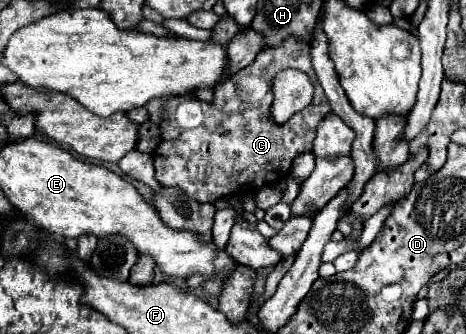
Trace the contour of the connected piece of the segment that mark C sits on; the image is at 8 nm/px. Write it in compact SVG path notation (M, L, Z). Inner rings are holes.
M292 39L292 43L284 43L284 47L262 49L250 65L230 76L226 83L217 85L212 104L202 102L201 106L208 108L207 115L213 108L218 108L218 117L204 117L200 127L182 129L174 117L176 105L178 97L154 97L146 105L148 121L156 123L162 133L162 143L154 151L156 179L164 187L178 187L184 195L204 203L214 203L216 199L234 193L258 191L266 185L274 187L284 181L288 177L292 159L300 153L312 151L316 127L324 115L330 113L328 99L310 65L310 47L296 43L296 39ZM292 57L300 57L298 71L304 71L310 77L314 85L314 99L286 123L278 125L270 117L270 105L258 105L258 101L269 93L272 78L280 69L294 69Z

